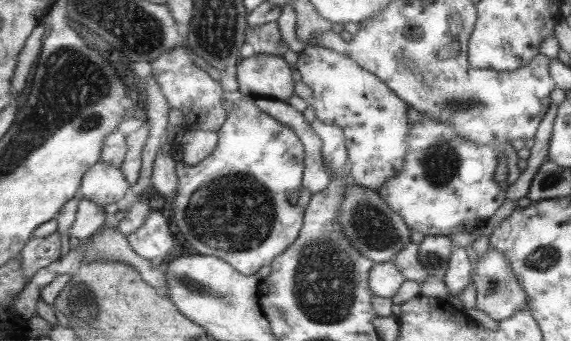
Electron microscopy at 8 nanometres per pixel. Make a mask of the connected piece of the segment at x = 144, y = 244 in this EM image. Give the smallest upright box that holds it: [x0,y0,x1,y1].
[129,208,175,263]

